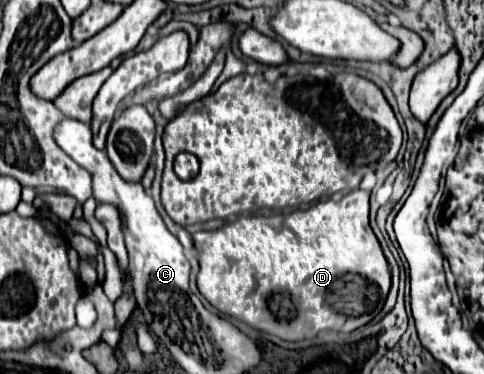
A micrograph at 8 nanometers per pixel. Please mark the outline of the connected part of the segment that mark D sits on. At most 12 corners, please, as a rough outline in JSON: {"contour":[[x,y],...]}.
{"contour":[[369,192],[193,232],[197,288],[281,340],[353,332],[389,262]]}

